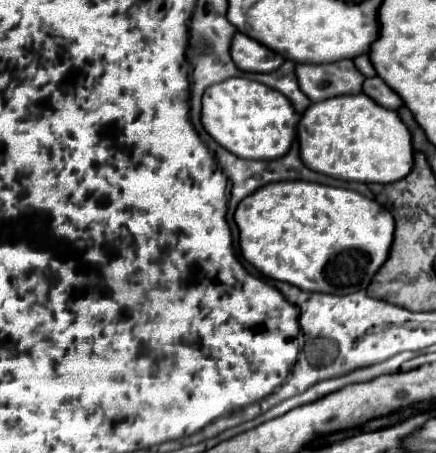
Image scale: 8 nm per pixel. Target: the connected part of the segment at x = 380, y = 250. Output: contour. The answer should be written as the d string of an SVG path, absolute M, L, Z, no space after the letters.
M281 181L257 189L235 211L235 221L241 231L241 251L263 275L287 281L305 291L323 291L333 295L347 295L367 289L379 267L387 261L393 243L395 221L393 215L373 199L343 189L311 181Z

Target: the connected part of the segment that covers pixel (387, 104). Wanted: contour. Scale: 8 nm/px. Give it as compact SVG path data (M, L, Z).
M373 77L373 79L365 79L363 83L363 93L367 97L371 97L375 103L383 105L385 109L399 109L403 105L401 97L379 77Z

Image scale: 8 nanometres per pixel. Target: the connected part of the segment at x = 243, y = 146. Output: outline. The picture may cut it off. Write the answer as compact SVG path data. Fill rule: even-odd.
M243 77L215 83L203 95L203 127L219 145L243 159L283 157L295 141L299 119L301 115L283 93Z

